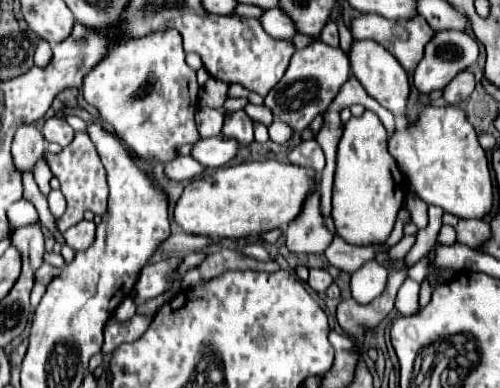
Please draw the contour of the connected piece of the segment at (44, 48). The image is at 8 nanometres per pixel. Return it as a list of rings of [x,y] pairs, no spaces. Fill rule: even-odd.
[[[39,40],[39,44],[37,44],[37,52],[35,52],[35,66],[39,66],[39,68],[47,68],[51,56],[53,56],[51,46],[49,46],[45,40]]]

